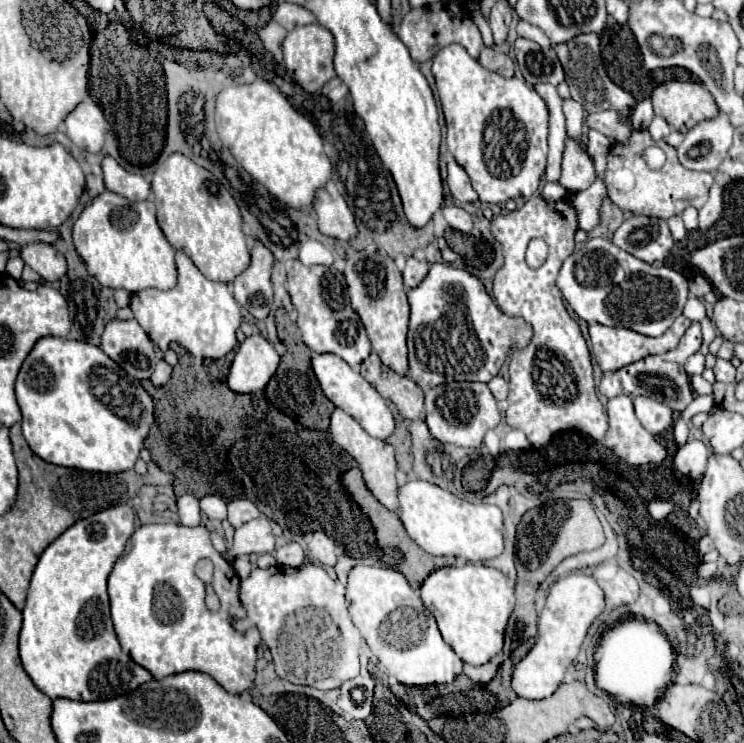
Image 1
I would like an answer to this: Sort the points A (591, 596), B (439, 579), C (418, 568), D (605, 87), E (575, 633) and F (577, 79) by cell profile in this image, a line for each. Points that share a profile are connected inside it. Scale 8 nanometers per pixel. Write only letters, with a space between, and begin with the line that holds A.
A E
B
C
D F

